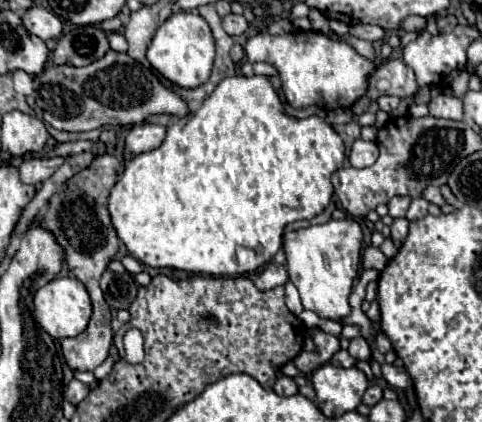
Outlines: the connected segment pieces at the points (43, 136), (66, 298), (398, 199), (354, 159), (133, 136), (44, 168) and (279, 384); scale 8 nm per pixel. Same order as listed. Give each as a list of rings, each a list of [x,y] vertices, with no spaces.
[[[13,110],[3,116],[1,124],[1,150],[11,156],[23,156],[29,152],[43,150],[49,132],[45,124],[29,114]]]
[[[53,278],[49,284],[37,290],[35,294],[35,318],[41,328],[53,338],[67,338],[77,336],[85,330],[91,318],[91,298],[85,286],[77,278]]]
[[[393,196],[389,200],[389,204],[387,204],[389,206],[389,214],[393,218],[401,218],[401,216],[405,216],[409,204],[411,204],[411,198],[409,196]]]
[[[359,138],[353,142],[349,162],[353,168],[365,168],[377,160],[377,154],[379,154],[379,150],[377,150],[375,142],[367,142],[367,140]]]
[[[159,124],[133,126],[127,140],[125,140],[125,148],[131,154],[141,154],[141,152],[147,152],[147,150],[155,150],[165,140],[165,130],[167,128],[159,126]]]
[[[53,156],[53,158],[27,158],[19,166],[21,180],[25,184],[37,184],[47,180],[61,164],[65,162],[63,156]]]
[[[279,376],[273,390],[275,390],[279,396],[293,396],[293,394],[297,394],[297,384],[295,384],[291,378],[287,378],[287,376]]]

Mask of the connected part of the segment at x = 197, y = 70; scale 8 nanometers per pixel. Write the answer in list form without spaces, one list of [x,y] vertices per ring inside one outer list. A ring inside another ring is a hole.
[[[179,10],[171,14],[155,32],[153,42],[147,50],[147,60],[153,68],[157,68],[167,80],[183,86],[183,88],[197,88],[213,68],[215,58],[215,42],[209,24],[197,12]]]

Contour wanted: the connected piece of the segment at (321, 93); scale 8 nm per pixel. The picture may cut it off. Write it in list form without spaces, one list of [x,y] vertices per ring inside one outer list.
[[[293,30],[289,34],[273,36],[269,32],[259,32],[253,38],[249,38],[245,46],[245,54],[249,62],[269,62],[279,70],[279,78],[283,82],[283,92],[287,102],[293,108],[305,108],[305,106],[321,106],[325,110],[335,110],[335,108],[351,108],[367,90],[367,78],[373,74],[375,64],[361,54],[355,52],[355,48],[347,42],[335,42],[329,40],[327,36],[319,32],[303,32],[303,30]]]

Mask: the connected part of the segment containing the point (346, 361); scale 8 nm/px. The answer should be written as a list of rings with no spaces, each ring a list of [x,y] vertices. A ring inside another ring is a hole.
[[[339,350],[333,358],[331,358],[333,366],[341,366],[341,368],[353,368],[357,364],[357,358],[353,358],[347,350]]]

